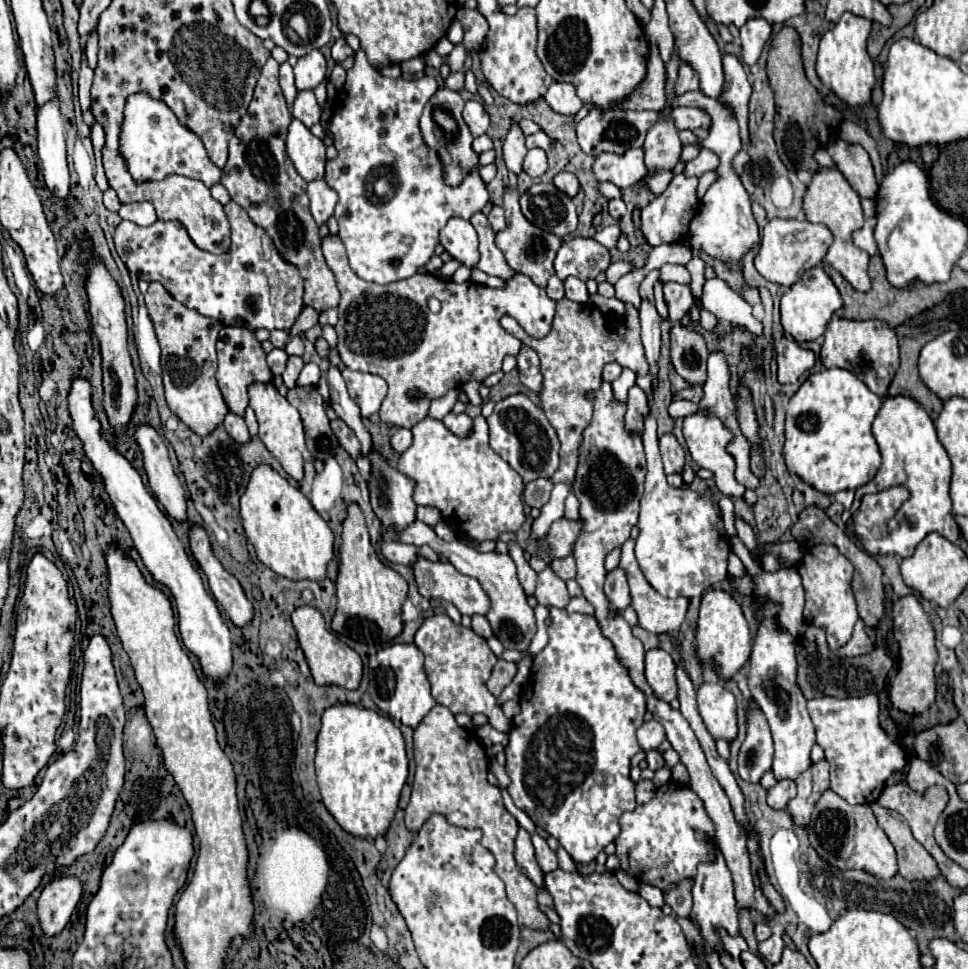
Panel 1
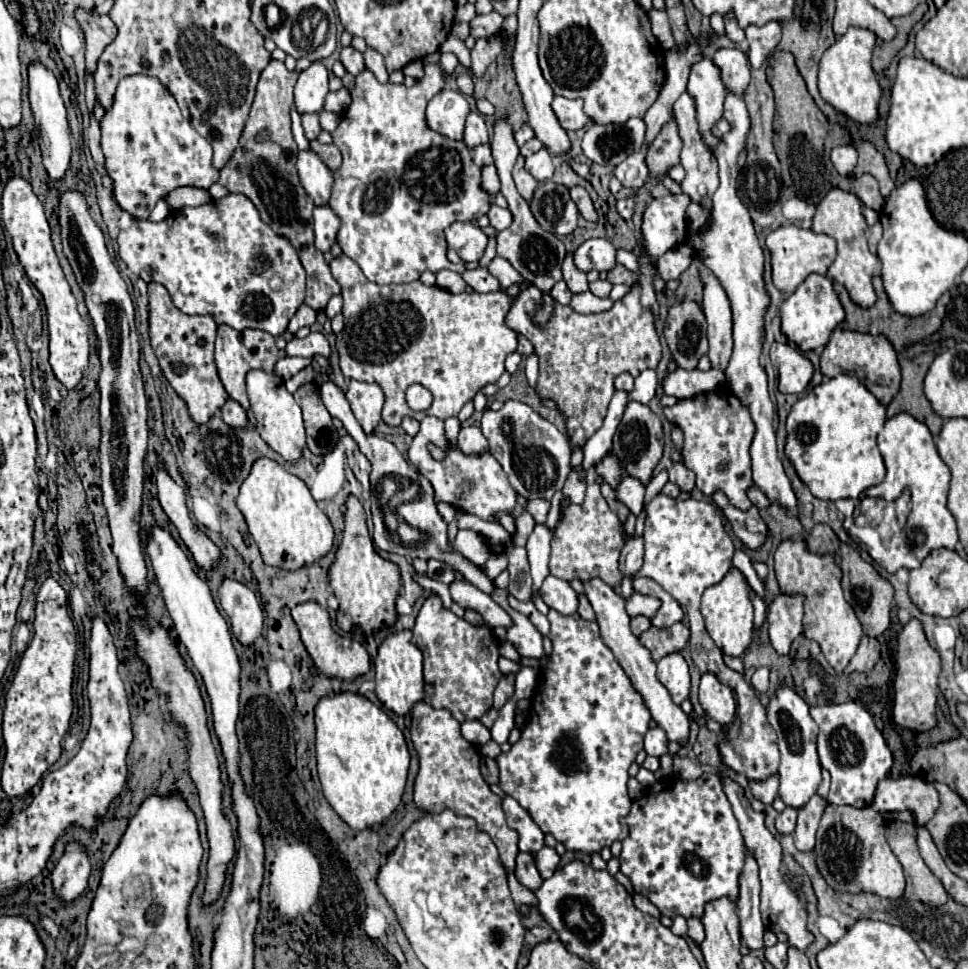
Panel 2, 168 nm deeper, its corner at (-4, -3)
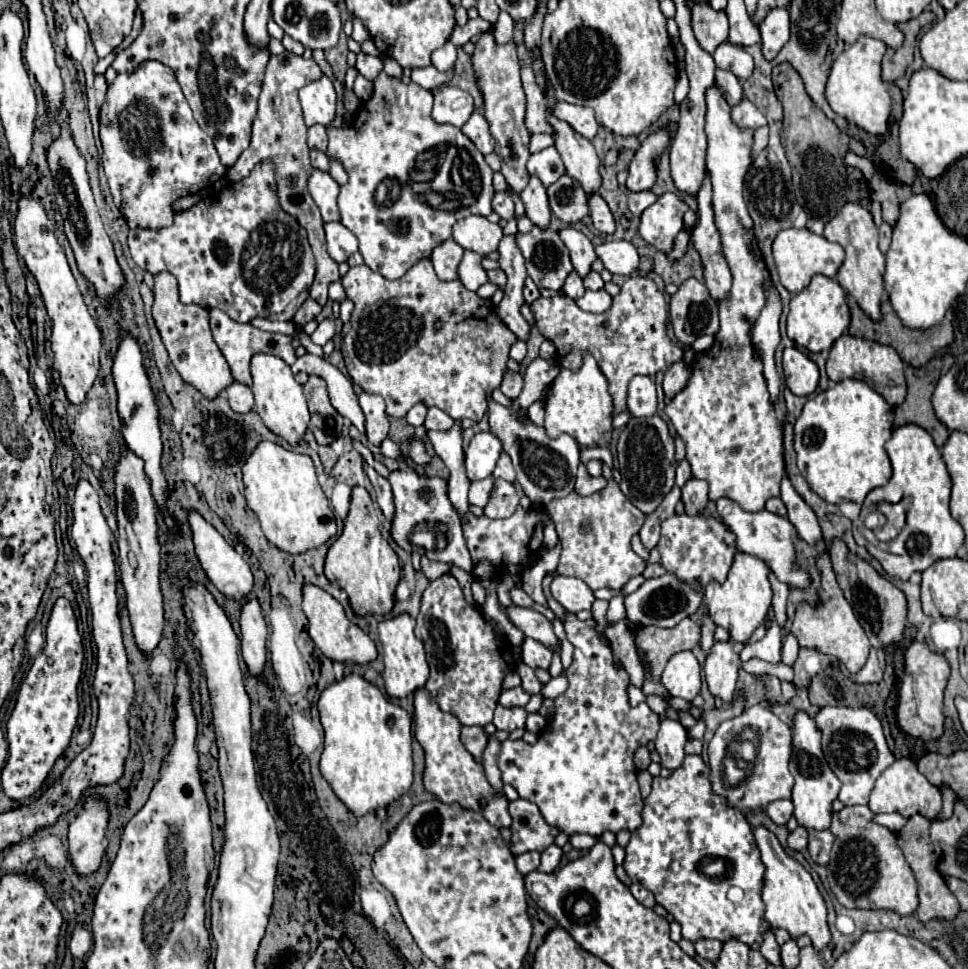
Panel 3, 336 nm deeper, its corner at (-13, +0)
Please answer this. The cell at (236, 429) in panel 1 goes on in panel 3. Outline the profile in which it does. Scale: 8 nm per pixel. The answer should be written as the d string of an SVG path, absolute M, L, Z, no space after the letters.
M233 382L231 386L225 388L225 394L227 394L227 400L231 404L231 408L239 414L245 414L245 412L251 412L253 406L255 406L255 400L253 400L253 392L249 386L241 384L241 382Z

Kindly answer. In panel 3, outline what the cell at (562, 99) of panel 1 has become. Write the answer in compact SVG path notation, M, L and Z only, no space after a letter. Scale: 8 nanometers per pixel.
M557 102L555 116L559 120L567 122L575 132L579 132L587 140L591 140L599 130L593 110L585 108L585 106L571 106L569 102Z

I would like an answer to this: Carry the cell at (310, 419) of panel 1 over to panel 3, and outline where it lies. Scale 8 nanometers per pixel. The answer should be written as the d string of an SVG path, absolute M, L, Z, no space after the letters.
M309 376L303 388L305 388L305 398L309 402L309 412L311 412L309 430L315 434L315 440L319 444L327 446L341 434L343 416L331 406L327 384L323 378Z

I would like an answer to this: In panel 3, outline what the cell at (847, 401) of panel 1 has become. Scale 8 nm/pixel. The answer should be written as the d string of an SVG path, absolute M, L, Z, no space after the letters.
M843 380L809 398L795 422L797 466L811 490L829 504L861 504L869 490L885 486L891 462L885 444L893 432L893 408L863 380Z

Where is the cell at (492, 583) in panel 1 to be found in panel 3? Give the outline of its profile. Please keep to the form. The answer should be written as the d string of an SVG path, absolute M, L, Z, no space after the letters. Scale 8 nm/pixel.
M527 638L525 644L523 644L523 656L521 656L521 658L523 658L523 662L525 662L527 666L531 666L533 670L535 670L535 668L547 670L549 664L551 664L553 654L551 654L551 650L547 650L543 644Z

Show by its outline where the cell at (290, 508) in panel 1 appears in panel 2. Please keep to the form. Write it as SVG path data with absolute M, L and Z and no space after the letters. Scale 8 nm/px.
M266 457L258 459L252 465L250 475L240 487L236 503L266 565L286 571L298 571L302 567L314 565L332 549L332 523L312 499L306 483Z

